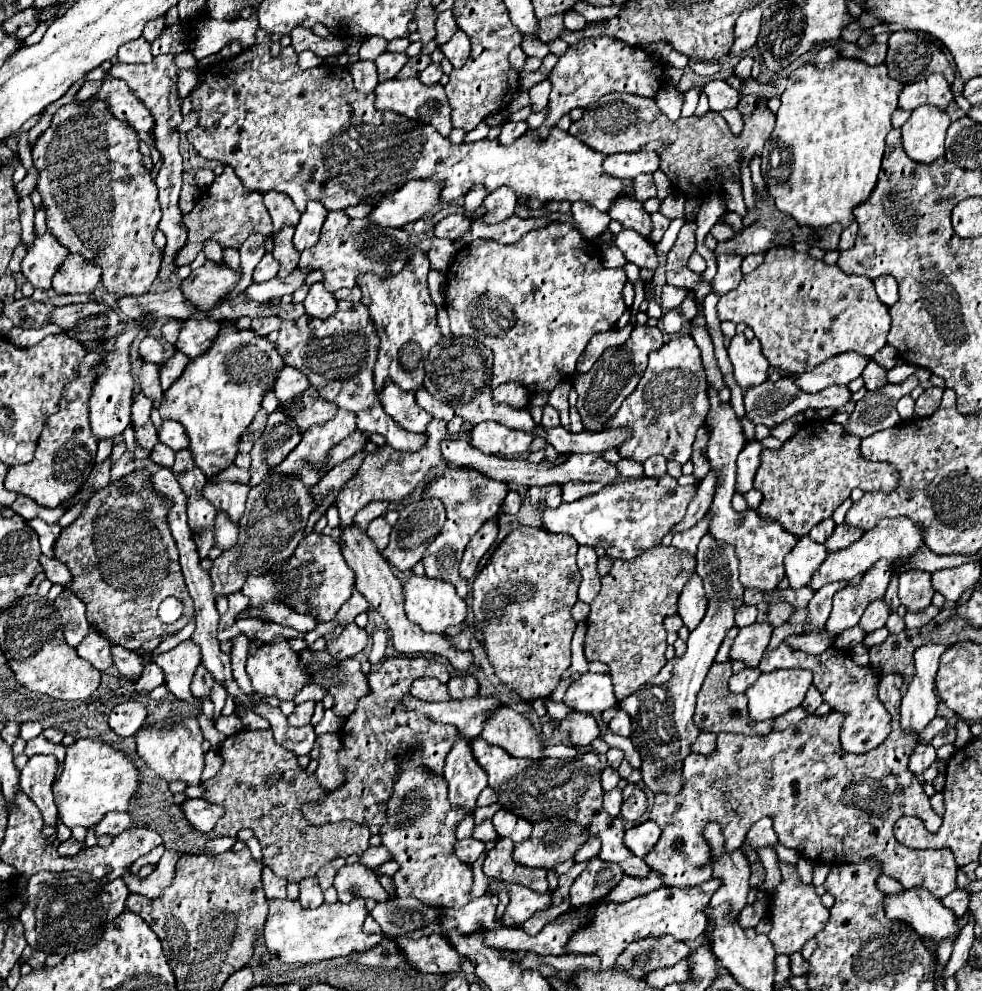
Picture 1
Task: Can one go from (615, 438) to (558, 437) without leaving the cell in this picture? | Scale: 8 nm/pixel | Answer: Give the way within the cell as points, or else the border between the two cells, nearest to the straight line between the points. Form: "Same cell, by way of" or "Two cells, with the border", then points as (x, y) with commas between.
Same cell, by way of (584, 443)

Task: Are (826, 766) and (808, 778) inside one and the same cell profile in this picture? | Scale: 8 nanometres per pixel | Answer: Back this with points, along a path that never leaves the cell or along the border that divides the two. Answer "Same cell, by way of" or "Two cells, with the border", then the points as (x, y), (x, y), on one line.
Same cell, by way of (819, 777)

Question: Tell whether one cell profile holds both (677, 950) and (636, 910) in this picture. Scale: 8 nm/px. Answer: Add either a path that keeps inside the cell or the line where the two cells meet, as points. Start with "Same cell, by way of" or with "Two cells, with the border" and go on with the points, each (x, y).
Two cells, with the border (614, 967), (617, 958), (619, 958), (619, 956), (633, 942), (641, 941), (645, 938), (659, 939), (662, 937), (673, 937), (675, 940), (686, 942)

